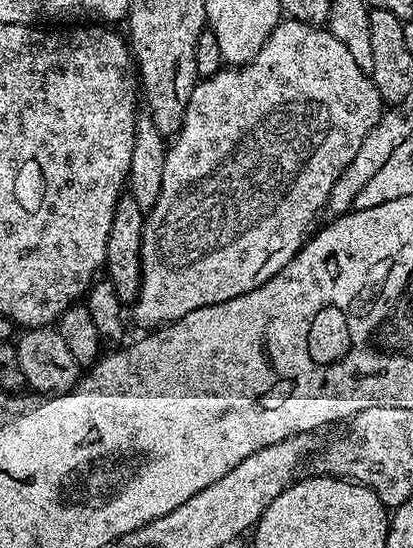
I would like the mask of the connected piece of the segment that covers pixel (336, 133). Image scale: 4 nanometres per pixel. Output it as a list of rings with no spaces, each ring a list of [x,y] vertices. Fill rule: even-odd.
[[[283,20],[268,36],[264,48],[256,52],[252,61],[244,66],[217,70],[211,78],[198,81],[192,92],[192,100],[188,100],[188,112],[184,112],[182,126],[173,135],[164,160],[164,184],[160,184],[160,200],[146,214],[146,223],[142,233],[142,283],[138,297],[132,303],[134,318],[142,328],[161,328],[169,323],[188,316],[196,308],[208,308],[212,304],[224,304],[224,300],[236,300],[236,296],[244,296],[244,292],[252,292],[252,288],[260,288],[276,272],[284,268],[298,255],[299,248],[311,233],[310,225],[314,217],[323,213],[328,196],[332,192],[332,184],[340,180],[340,172],[352,164],[352,156],[360,152],[360,144],[364,136],[372,132],[372,124],[382,119],[384,103],[376,88],[373,78],[367,71],[356,64],[356,59],[336,40],[329,29],[318,24]]]

